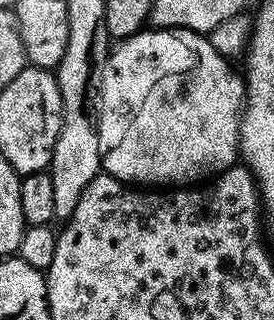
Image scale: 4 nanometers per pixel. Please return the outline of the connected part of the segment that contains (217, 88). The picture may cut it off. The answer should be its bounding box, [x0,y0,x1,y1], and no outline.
[96,29,246,185]

